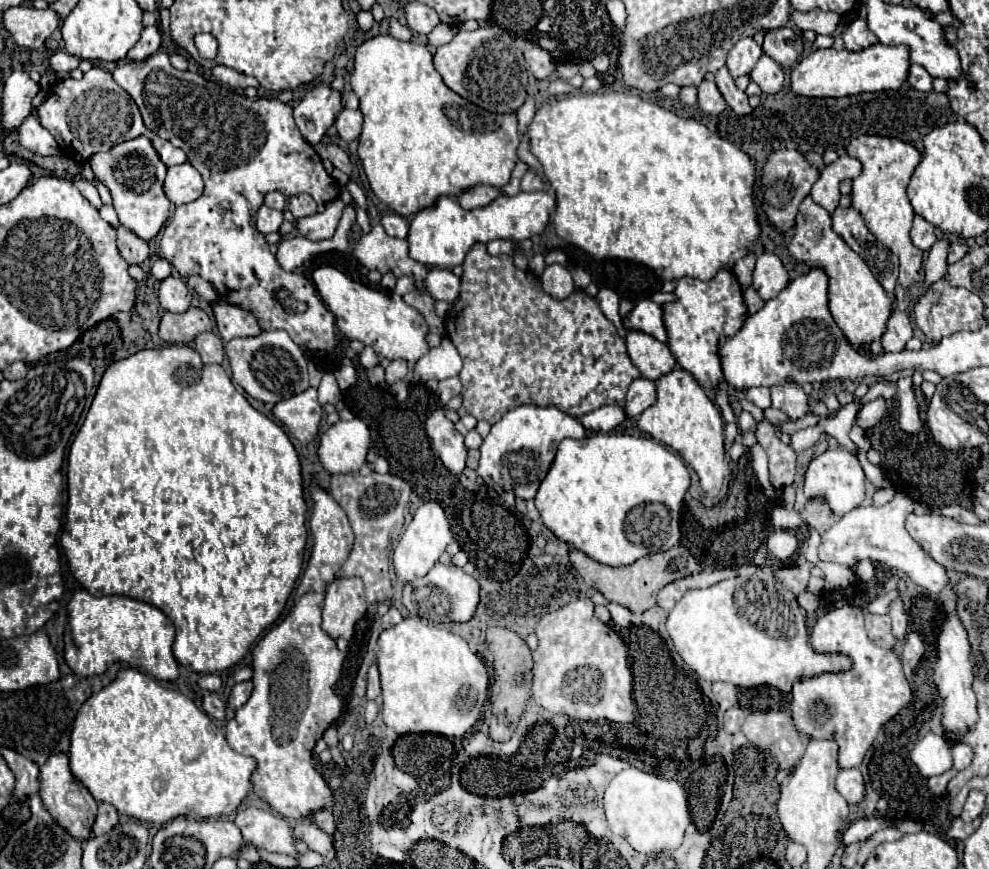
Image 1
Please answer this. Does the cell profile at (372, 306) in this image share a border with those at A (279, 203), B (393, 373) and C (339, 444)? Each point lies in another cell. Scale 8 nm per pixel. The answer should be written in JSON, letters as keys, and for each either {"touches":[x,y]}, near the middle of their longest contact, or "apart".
{"A":"apart","B":{"touches":[401,359]},"C":"apart"}

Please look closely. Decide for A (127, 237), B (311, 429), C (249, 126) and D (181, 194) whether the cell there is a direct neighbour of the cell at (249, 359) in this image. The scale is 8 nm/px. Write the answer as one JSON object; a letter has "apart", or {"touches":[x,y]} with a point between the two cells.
{"A":"apart","B":{"touches":[292,396]},"C":{"touches":[289,336]},"D":"apart"}

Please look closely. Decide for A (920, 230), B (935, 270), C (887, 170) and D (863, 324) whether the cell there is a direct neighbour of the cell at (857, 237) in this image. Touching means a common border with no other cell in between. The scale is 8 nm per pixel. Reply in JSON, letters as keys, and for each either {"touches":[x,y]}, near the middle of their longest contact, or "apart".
{"A":"apart","B":"apart","C":{"touches":[878,240]},"D":{"touches":[859,256]}}

